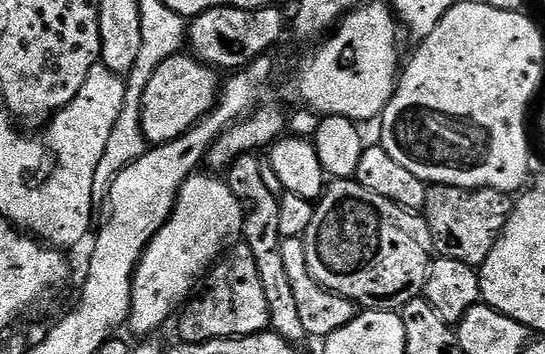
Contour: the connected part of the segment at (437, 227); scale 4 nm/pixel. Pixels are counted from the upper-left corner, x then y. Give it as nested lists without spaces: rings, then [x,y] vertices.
[[[430,185],[426,191],[424,216],[439,257],[460,259],[480,267],[500,239],[512,208],[511,194],[495,189],[461,189],[451,185]]]

